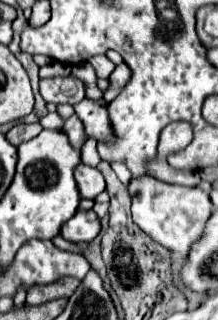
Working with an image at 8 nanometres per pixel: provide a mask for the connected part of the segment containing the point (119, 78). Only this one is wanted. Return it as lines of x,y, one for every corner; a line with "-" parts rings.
120,63
120,65
114,69
114,73
110,75
110,87
108,87
108,91
104,93
106,103
110,103
110,101
126,87
126,81
130,81
130,67
128,67
126,63

